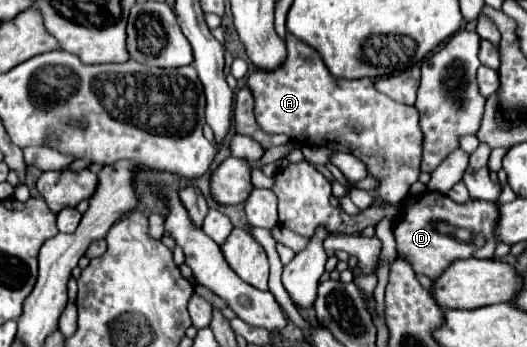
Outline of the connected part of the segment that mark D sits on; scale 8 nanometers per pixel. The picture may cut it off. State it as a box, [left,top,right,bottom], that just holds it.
[393,192,499,280]

